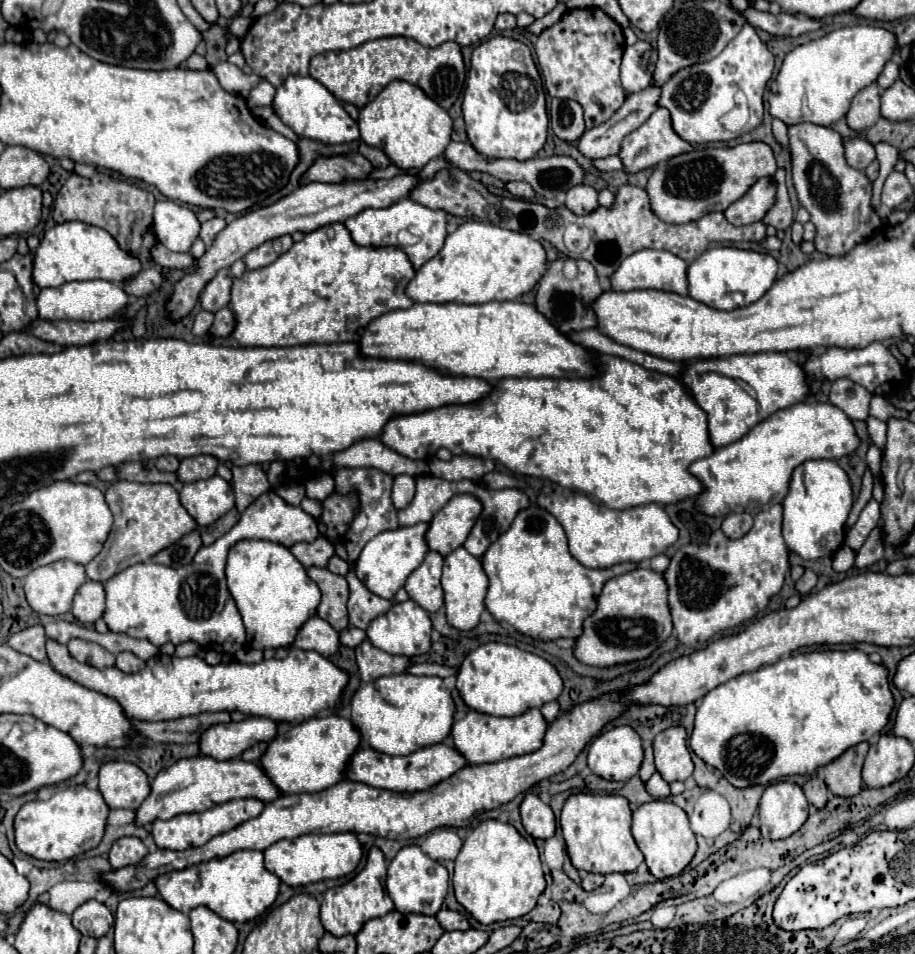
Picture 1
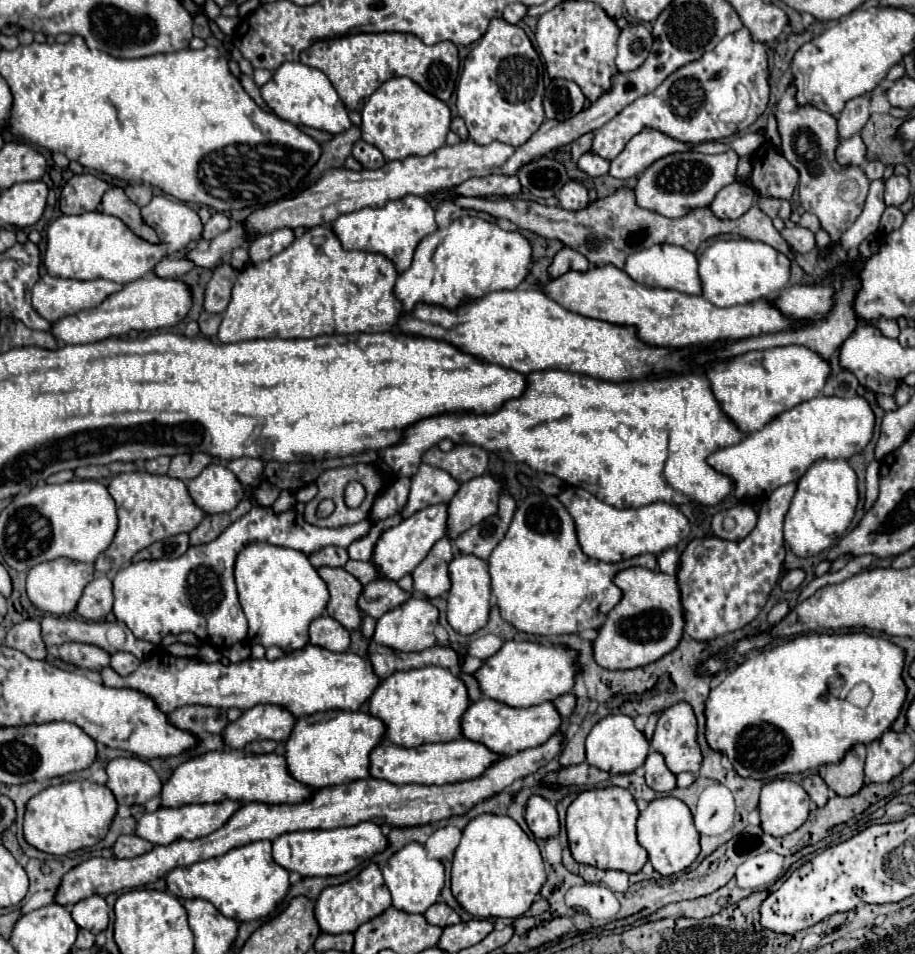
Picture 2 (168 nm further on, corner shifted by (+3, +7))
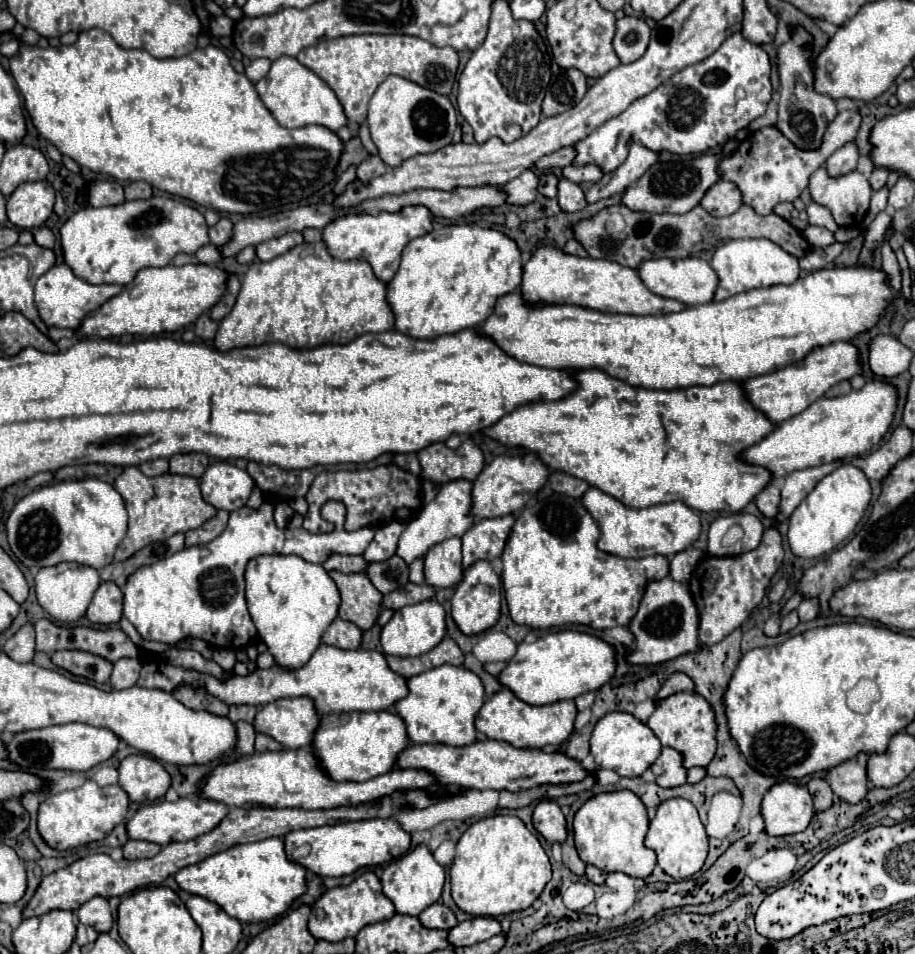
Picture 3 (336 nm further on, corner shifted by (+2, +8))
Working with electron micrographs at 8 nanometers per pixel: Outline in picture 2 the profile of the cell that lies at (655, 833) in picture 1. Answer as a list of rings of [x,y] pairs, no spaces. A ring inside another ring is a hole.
[[[675,797],[653,799],[637,819],[637,839],[649,853],[653,869],[661,875],[677,875],[685,871],[699,855],[699,833],[693,825],[693,815],[689,807]]]

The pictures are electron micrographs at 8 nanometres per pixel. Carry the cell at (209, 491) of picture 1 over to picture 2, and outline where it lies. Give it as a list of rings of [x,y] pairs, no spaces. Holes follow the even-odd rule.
[[[209,465],[187,483],[189,495],[199,509],[207,515],[227,513],[245,497],[243,485],[237,477],[223,465]]]

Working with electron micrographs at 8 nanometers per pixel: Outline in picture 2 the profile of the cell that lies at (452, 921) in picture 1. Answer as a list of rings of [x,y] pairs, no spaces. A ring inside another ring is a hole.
[[[437,901],[435,905],[431,905],[427,911],[425,911],[425,919],[437,927],[449,927],[449,925],[455,925],[459,923],[459,915],[443,901]]]

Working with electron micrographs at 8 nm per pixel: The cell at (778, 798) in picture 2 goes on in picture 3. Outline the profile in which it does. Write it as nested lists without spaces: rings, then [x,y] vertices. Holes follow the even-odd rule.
[[[792,782],[774,784],[762,800],[762,818],[770,836],[802,832],[814,816],[812,796],[804,786]]]

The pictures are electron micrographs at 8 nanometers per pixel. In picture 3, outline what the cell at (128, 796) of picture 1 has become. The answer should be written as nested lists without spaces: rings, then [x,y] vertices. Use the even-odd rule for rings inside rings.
[[[142,754],[124,758],[118,766],[118,772],[120,772],[118,784],[128,792],[132,802],[160,800],[164,798],[172,782],[170,774],[158,760]]]

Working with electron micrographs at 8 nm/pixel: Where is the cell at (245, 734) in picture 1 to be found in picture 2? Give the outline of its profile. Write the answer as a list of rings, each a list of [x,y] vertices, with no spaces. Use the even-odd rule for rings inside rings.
[[[255,705],[223,731],[223,743],[231,749],[243,749],[251,741],[287,741],[295,717],[277,705]]]

